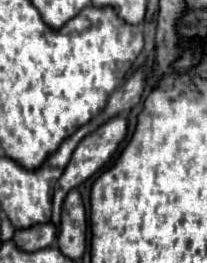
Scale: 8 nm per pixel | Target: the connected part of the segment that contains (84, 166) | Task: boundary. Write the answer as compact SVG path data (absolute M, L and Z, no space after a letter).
M118 115L118 117L112 117L112 119L108 119L106 123L102 123L96 131L92 131L90 135L86 135L86 137L78 143L78 147L76 147L74 153L72 153L72 159L70 159L68 167L64 169L62 177L58 179L58 189L54 189L54 213L52 213L52 223L54 223L56 227L58 227L58 223L60 223L60 207L62 207L64 197L68 195L68 191L74 189L74 187L78 187L78 185L84 183L86 179L90 179L94 173L98 173L98 171L114 157L114 153L118 151L120 143L126 139L126 135L128 135L128 119L122 117L122 115Z

